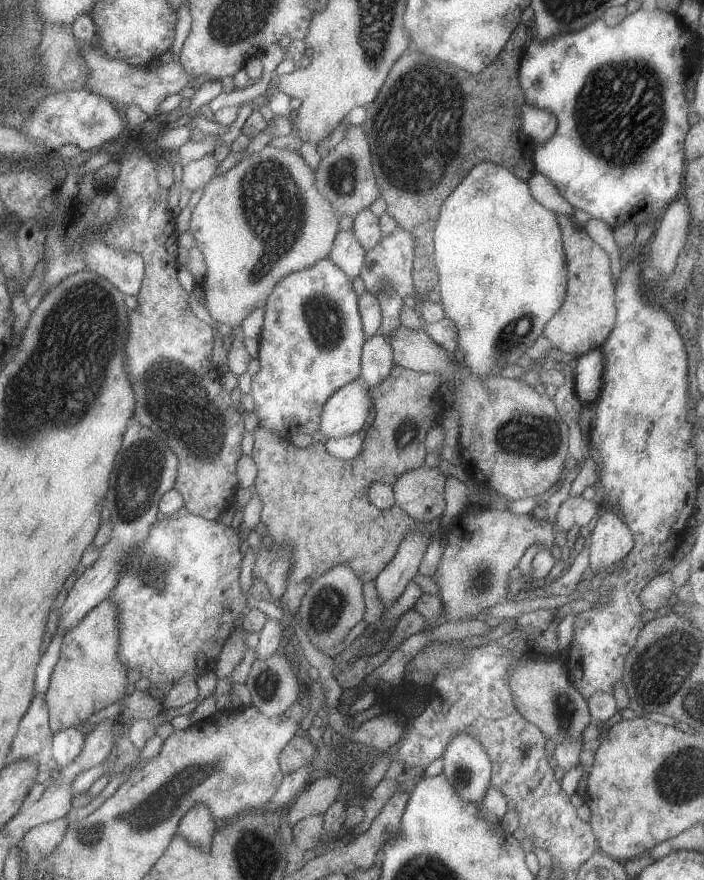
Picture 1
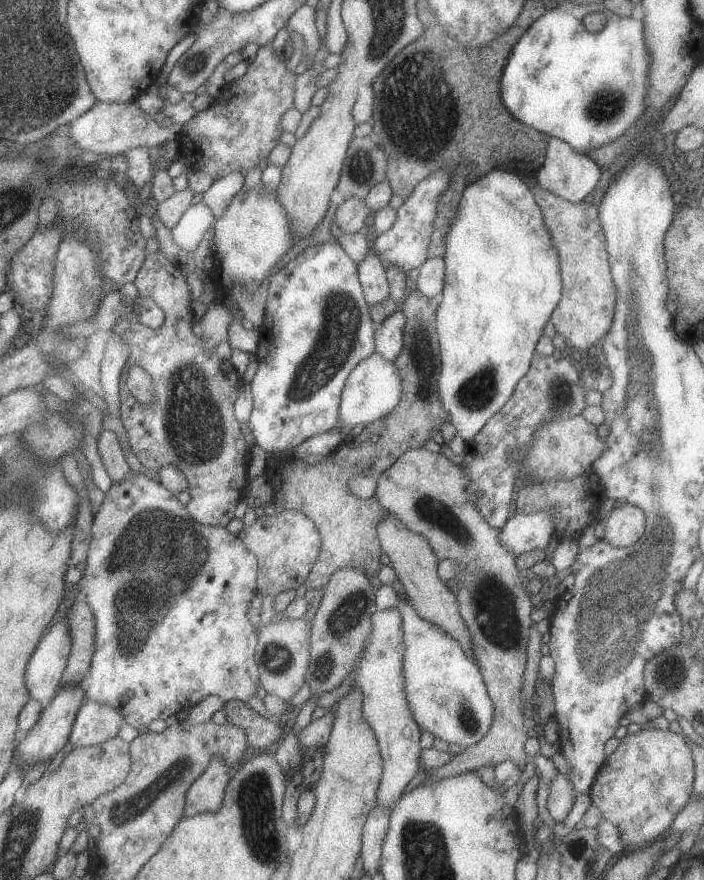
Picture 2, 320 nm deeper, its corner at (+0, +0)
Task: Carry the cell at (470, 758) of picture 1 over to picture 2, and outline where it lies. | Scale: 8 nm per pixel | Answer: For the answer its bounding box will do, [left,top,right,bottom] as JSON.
[394,598,495,749]

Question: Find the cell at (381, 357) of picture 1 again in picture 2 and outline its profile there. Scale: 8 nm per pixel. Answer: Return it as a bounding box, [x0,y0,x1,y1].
[378,307,407,361]

